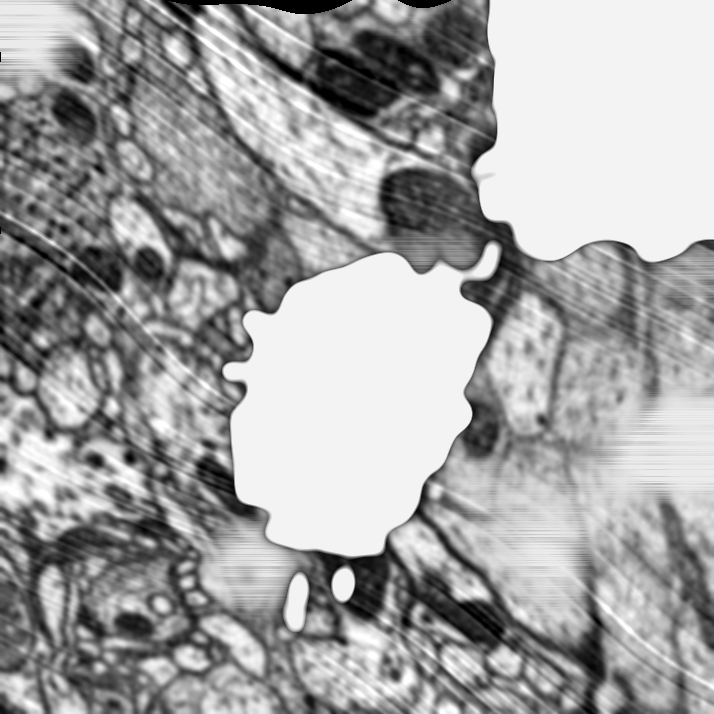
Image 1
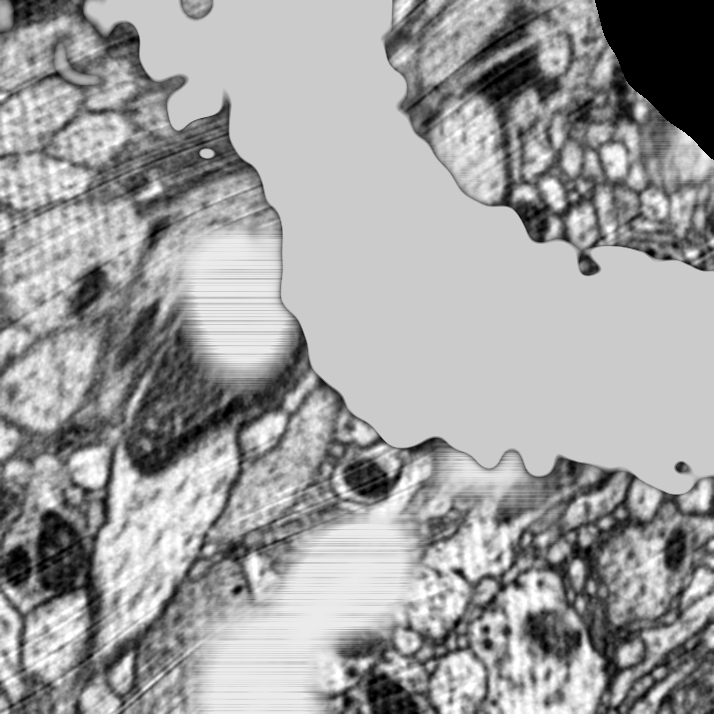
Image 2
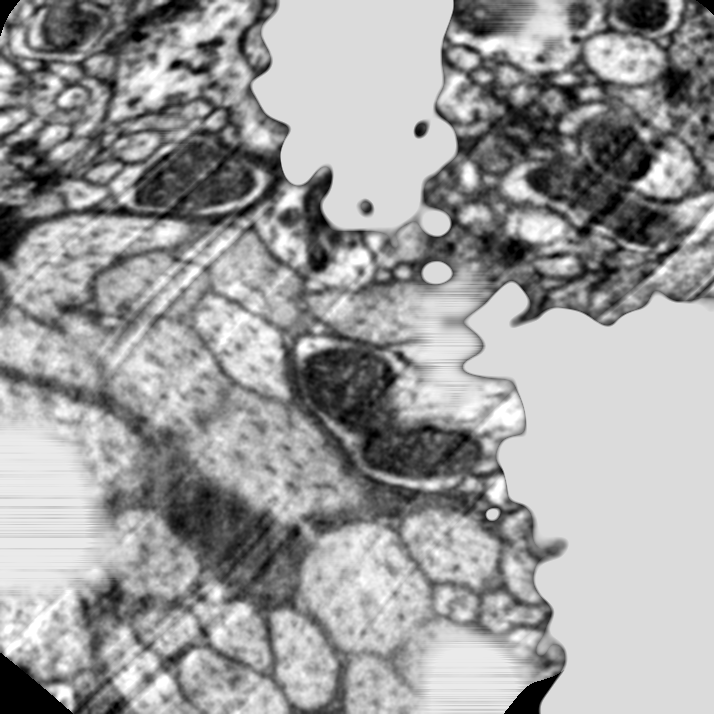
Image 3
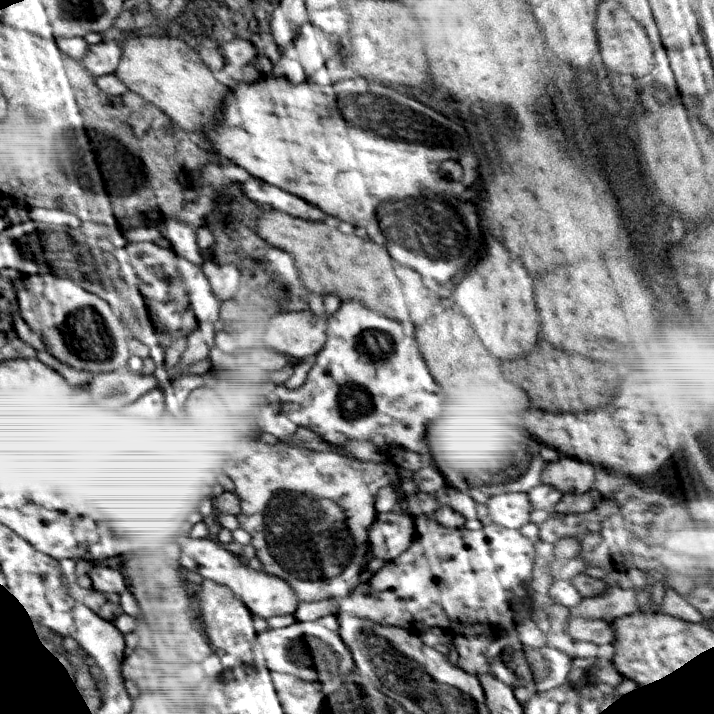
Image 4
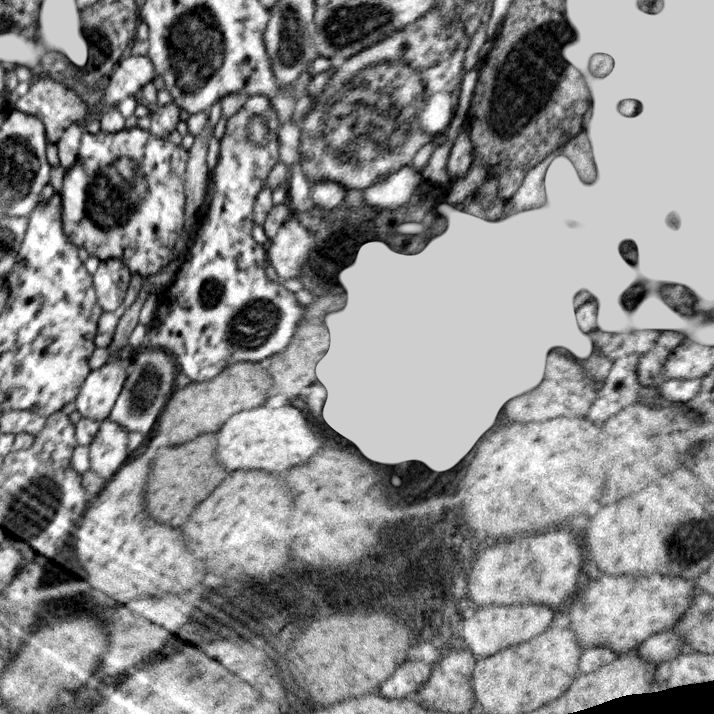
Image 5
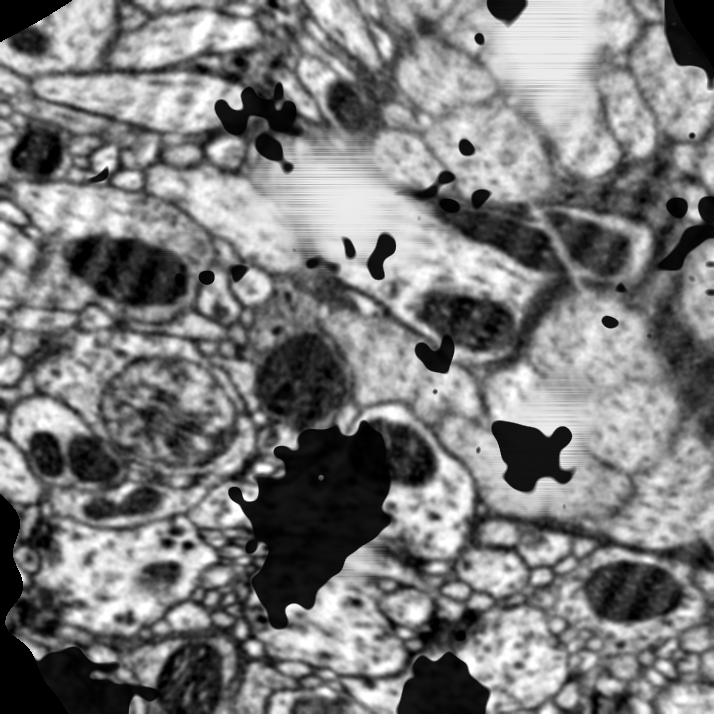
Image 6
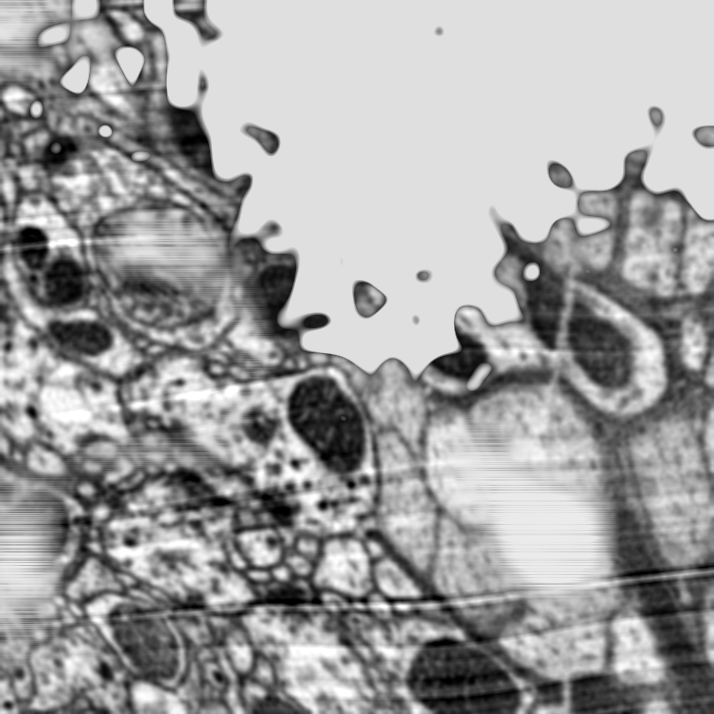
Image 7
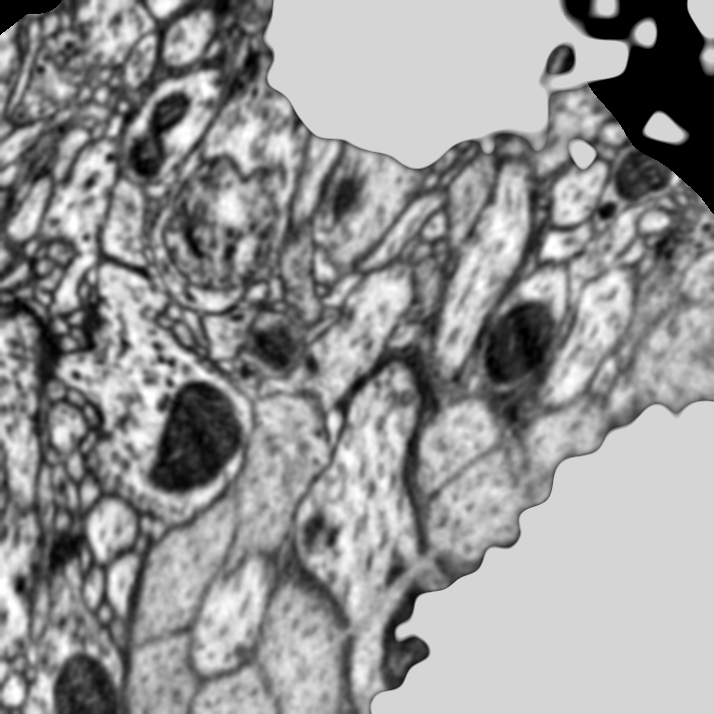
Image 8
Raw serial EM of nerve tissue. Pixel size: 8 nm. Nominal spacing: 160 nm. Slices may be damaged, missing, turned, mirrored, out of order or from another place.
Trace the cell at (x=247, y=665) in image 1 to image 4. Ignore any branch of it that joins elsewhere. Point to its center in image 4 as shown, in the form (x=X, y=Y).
(x=265, y=596)

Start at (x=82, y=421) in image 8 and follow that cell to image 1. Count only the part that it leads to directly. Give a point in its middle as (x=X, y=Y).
(x=315, y=622)

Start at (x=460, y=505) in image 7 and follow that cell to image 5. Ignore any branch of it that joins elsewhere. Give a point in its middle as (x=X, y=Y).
(x=272, y=439)

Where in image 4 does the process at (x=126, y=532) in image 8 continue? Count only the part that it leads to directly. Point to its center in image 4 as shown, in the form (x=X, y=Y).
(x=512, y=510)

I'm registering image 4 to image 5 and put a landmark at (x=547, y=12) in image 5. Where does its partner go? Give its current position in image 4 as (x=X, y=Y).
(x=44, y=163)

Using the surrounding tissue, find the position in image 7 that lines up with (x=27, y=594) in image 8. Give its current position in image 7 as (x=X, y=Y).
(x=333, y=661)

